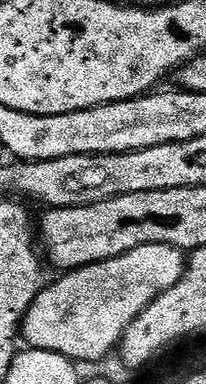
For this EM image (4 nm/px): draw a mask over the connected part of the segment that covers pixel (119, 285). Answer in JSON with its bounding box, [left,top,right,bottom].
[22,243,186,364]

